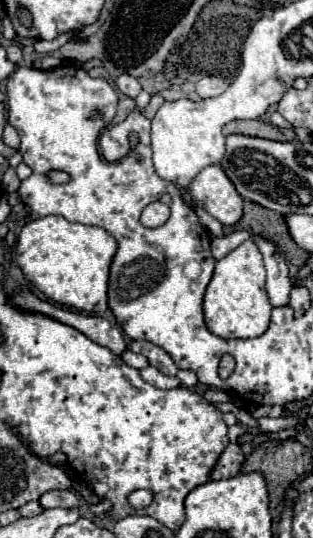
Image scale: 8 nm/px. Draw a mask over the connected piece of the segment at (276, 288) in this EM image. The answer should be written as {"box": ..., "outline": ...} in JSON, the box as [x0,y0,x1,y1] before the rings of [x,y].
{"box":[254,236,292,308],"outline":[[[254,236],[254,242],[258,244],[262,256],[264,256],[264,264],[266,264],[266,292],[268,292],[268,300],[274,308],[278,306],[286,306],[288,304],[288,296],[292,290],[292,278],[288,274],[288,264],[286,260],[276,252],[276,246],[260,236]]]}

